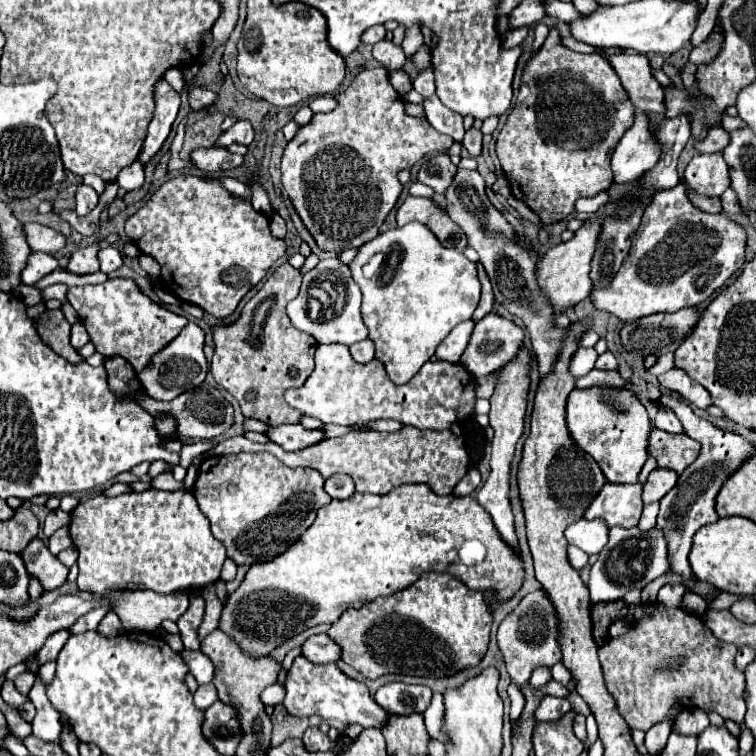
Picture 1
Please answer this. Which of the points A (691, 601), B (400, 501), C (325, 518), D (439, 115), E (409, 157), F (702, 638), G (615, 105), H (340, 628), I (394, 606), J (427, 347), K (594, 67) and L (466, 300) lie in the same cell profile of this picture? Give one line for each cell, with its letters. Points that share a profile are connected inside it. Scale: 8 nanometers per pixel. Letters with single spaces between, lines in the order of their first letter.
A
B C
D
E
F
G K
H I
J L

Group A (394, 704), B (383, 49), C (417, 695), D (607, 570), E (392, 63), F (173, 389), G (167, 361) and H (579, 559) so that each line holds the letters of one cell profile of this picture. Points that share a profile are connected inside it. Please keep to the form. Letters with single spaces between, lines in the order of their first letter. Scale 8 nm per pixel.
A C
B E
D
F G
H

